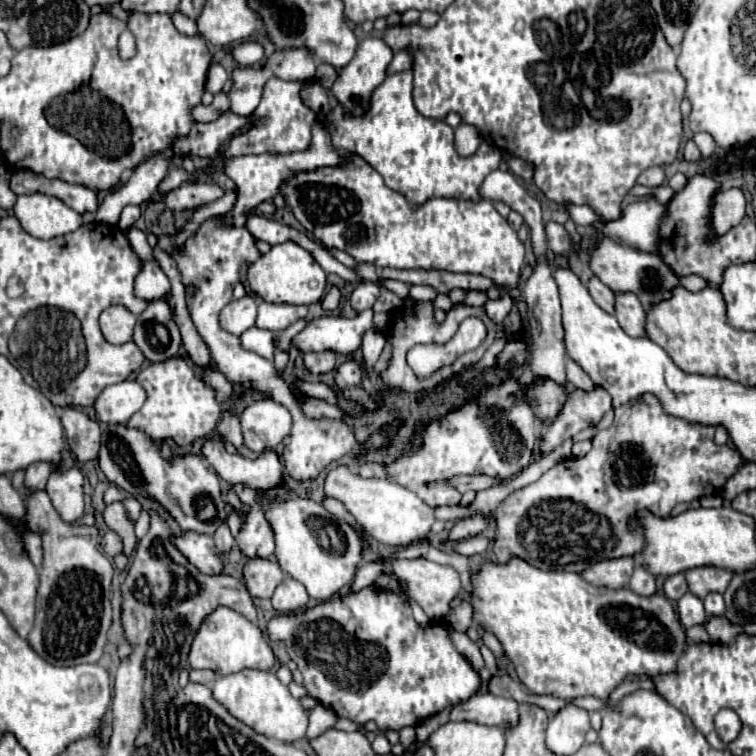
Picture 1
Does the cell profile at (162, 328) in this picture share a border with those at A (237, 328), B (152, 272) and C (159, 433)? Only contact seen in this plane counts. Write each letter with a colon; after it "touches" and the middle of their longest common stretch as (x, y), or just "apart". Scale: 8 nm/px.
A: apart
B: touches (158, 299)
C: touches (163, 360)

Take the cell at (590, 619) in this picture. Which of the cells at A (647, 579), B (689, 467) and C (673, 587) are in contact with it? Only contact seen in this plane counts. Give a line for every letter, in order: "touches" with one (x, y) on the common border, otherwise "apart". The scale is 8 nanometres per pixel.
A: touches (639, 594)
B: touches (537, 567)
C: touches (666, 596)

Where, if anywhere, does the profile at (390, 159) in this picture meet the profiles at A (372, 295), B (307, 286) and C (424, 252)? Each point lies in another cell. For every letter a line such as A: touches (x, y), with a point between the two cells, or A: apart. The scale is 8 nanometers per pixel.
A: apart
B: apart
C: touches (402, 193)

